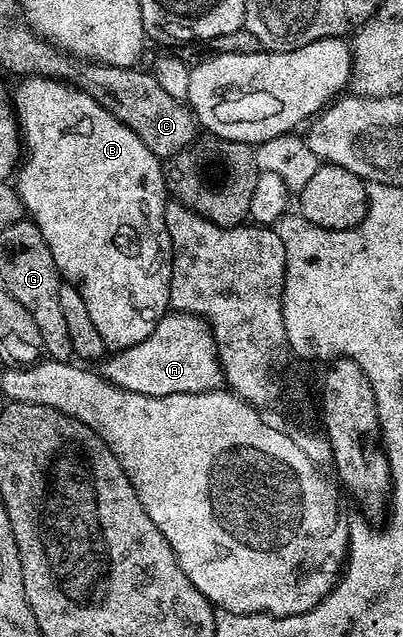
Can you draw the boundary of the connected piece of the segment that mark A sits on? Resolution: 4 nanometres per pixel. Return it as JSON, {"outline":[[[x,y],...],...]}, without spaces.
{"outline":[[[171,310],[140,341],[123,351],[114,351],[100,363],[100,374],[112,385],[148,397],[176,393],[204,393],[223,386],[224,376],[210,327],[198,315]]]}

